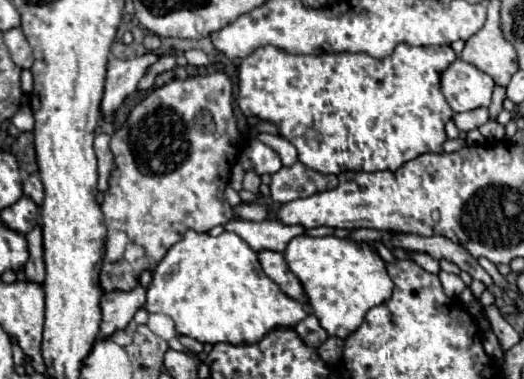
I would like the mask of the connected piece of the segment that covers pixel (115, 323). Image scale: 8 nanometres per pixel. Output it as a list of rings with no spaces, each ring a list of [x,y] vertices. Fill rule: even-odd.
[[[145,269],[139,275],[139,283],[135,289],[103,293],[103,297],[101,297],[103,325],[101,325],[99,337],[113,335],[117,329],[125,329],[131,323],[135,311],[145,305],[145,295],[147,295],[151,281],[153,281],[153,271]]]

